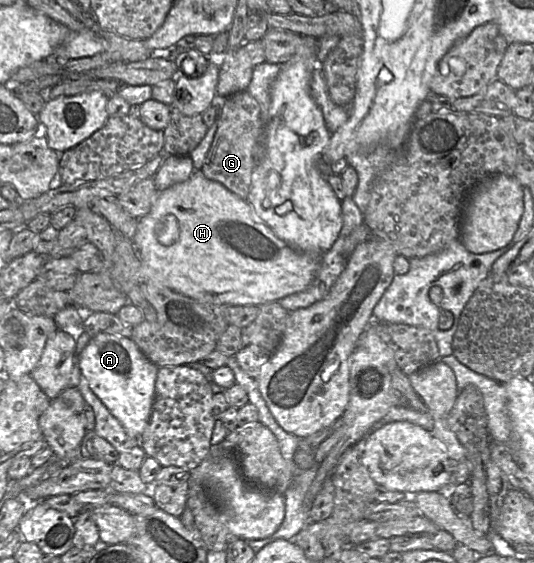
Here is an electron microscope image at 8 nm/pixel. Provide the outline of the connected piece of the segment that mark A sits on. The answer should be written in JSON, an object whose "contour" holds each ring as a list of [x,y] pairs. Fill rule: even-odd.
{"contour":[[[105,333],[91,338],[78,360],[81,373],[93,393],[131,437],[139,438],[151,415],[159,368],[130,338]]]}

